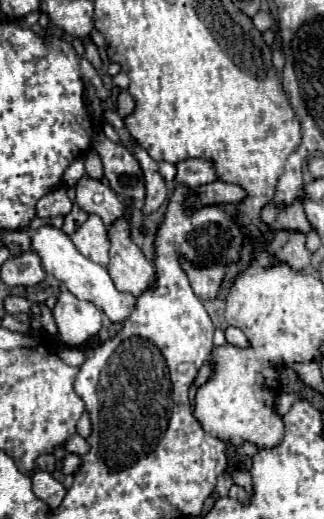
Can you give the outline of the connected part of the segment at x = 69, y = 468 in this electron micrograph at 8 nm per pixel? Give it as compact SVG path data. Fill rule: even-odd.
M68 453L68 455L64 457L64 461L62 461L62 473L64 473L64 475L72 475L72 473L78 471L78 467L80 467L80 457Z

